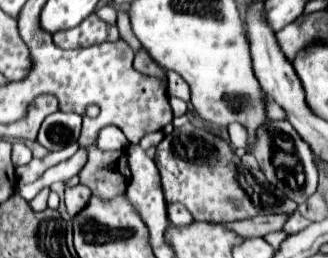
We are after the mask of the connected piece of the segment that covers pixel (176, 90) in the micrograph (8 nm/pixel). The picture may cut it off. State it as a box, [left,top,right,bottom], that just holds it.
[168,71,190,103]

